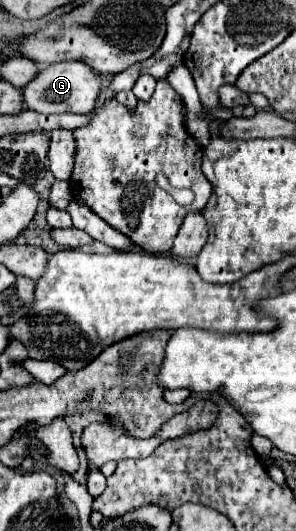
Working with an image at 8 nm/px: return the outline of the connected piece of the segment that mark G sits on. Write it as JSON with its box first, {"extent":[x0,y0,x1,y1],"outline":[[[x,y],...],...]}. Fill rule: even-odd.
{"extent":[23,61,101,113],"outline":[[[61,61],[39,71],[23,89],[23,107],[37,113],[89,113],[101,91],[99,77],[79,61]]]}

